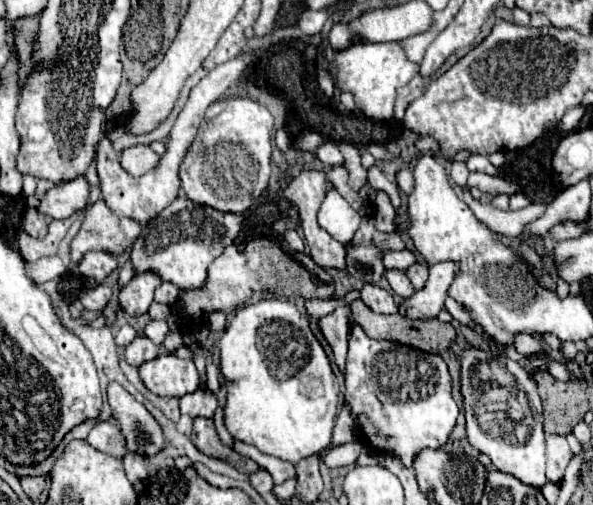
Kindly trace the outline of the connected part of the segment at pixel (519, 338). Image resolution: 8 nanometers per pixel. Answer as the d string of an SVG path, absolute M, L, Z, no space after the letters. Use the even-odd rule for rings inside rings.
M524 332L514 334L514 342L512 342L512 344L514 344L514 348L516 348L520 354L534 354L534 352L544 350L544 346L542 346L540 340L536 340L534 336L524 334Z

